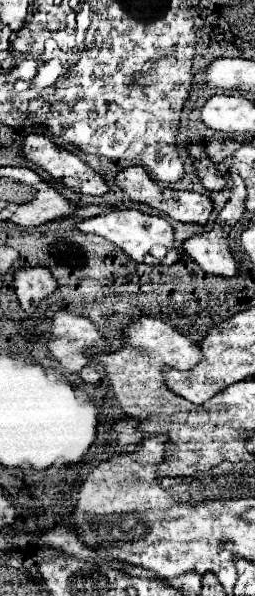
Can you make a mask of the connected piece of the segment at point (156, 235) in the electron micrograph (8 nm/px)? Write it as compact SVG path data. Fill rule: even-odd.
M107 207L107 209L103 209L101 215L79 221L77 229L83 231L83 233L95 233L95 235L105 237L107 241L111 241L119 249L123 249L137 263L171 265L171 263L179 261L179 257L181 257L179 249L175 247L173 227L169 225L169 221L165 221L161 217L145 215L137 209L111 209L111 207Z

